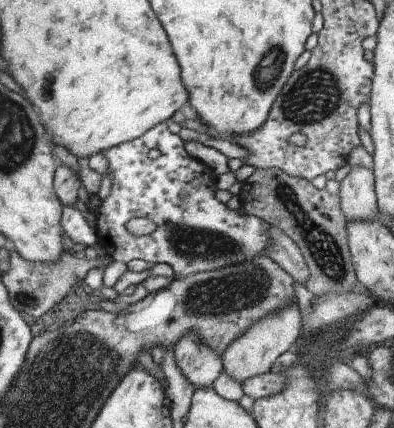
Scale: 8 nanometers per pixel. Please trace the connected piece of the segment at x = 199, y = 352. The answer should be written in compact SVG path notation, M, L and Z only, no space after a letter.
M186 332L173 347L174 364L194 388L211 388L221 371L221 355Z

